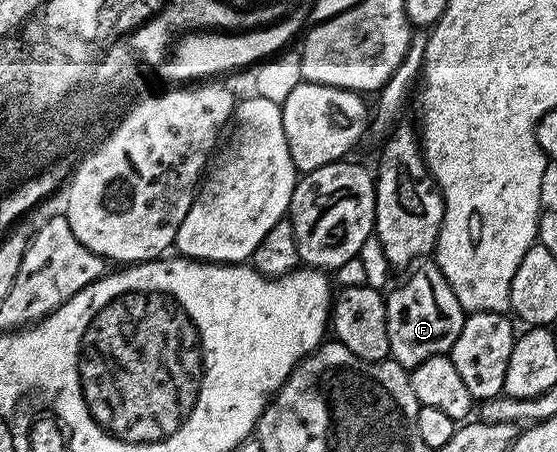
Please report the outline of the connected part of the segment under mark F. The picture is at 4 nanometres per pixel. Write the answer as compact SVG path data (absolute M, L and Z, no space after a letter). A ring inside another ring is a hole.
M420 262L406 275L407 280L397 284L391 292L388 290L385 298L390 358L410 369L421 365L421 361L429 361L429 357L451 352L457 337L461 337L465 312L461 301L457 301L457 293L453 293L453 285L445 281L445 273L441 273L438 263Z

